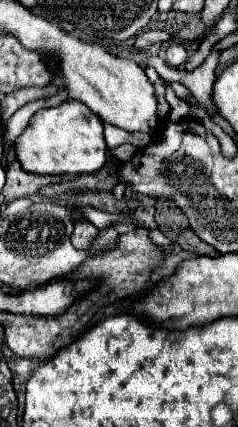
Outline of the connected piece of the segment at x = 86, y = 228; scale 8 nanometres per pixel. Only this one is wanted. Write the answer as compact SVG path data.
M87 220L75 222L75 230L73 230L73 234L71 234L71 244L73 244L77 250L87 250L87 248L91 248L91 244L95 242L97 232L101 232L101 230L99 230L97 226L93 226L91 222L87 222Z

